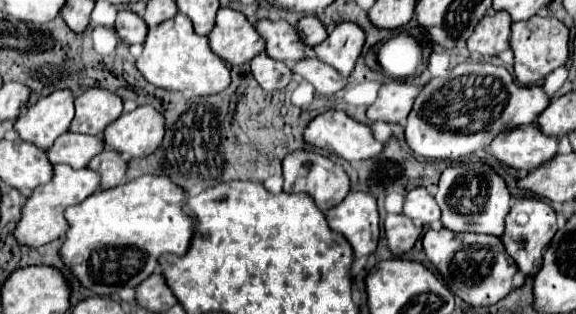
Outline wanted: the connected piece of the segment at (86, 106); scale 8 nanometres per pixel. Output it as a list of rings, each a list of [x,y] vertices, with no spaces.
[[[86,89],[74,101],[76,115],[70,123],[72,133],[100,135],[106,125],[110,125],[122,115],[122,99],[106,89]]]

